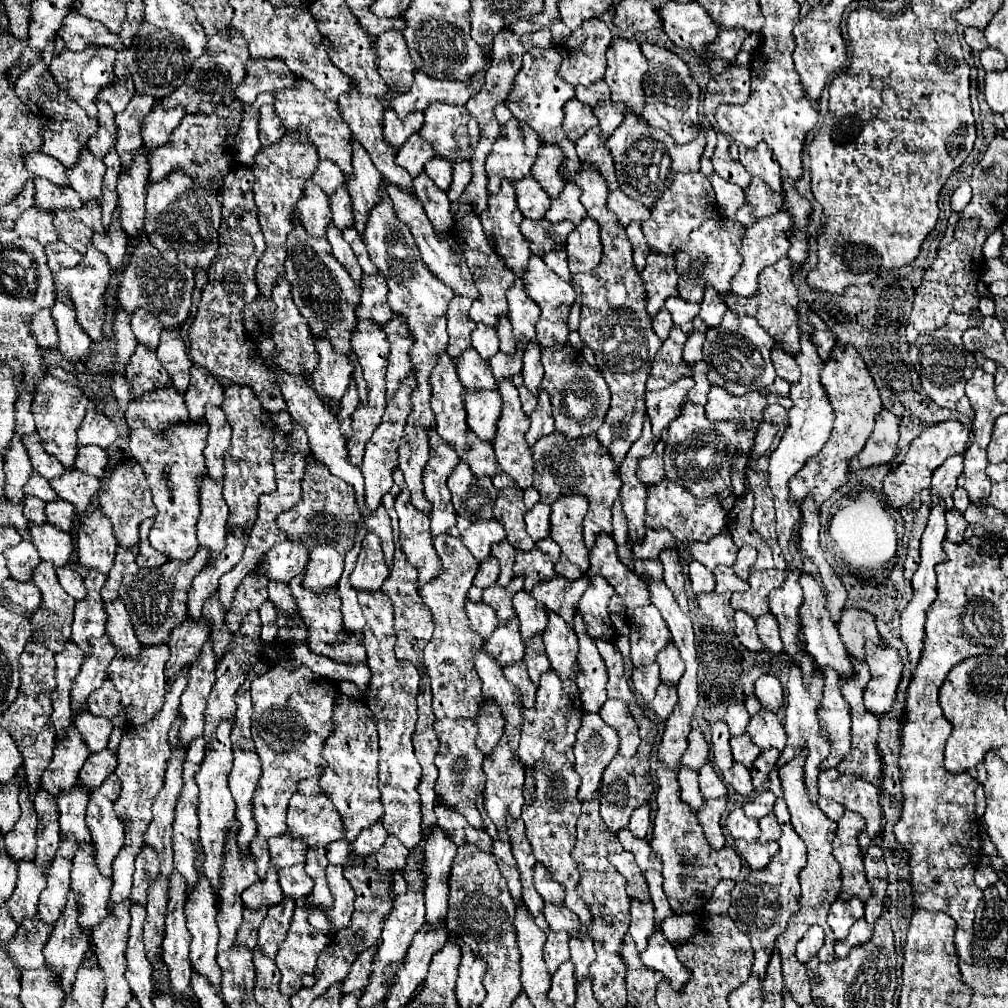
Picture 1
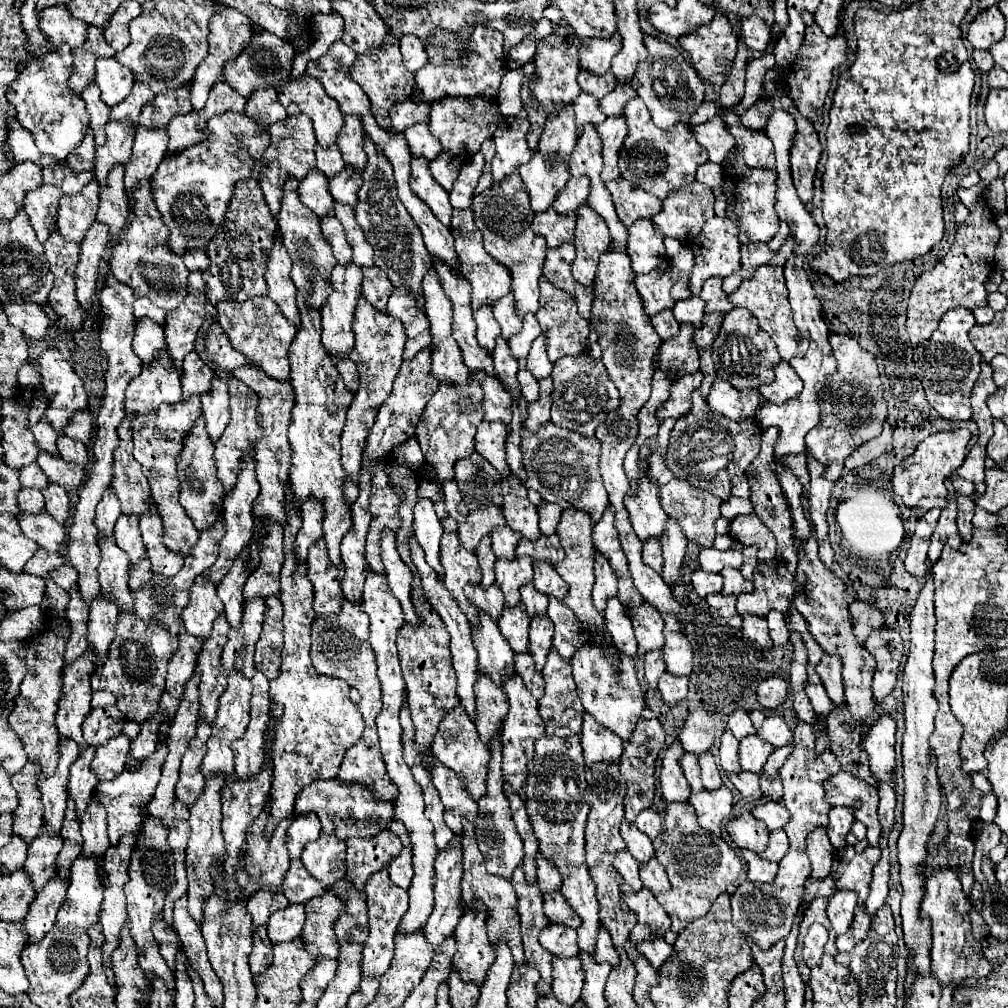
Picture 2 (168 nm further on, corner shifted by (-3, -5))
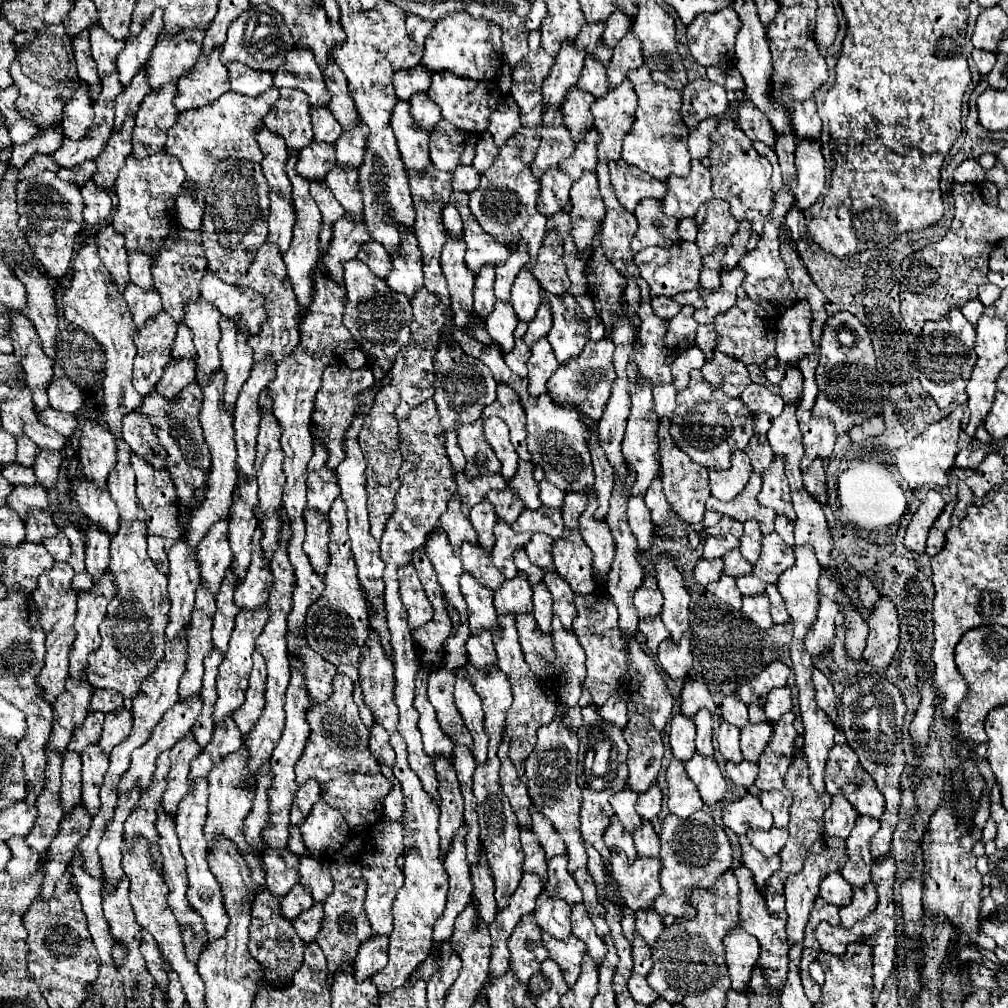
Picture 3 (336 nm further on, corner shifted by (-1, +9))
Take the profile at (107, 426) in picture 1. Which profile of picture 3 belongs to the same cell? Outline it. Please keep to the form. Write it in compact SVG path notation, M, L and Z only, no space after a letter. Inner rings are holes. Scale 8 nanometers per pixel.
M70 378L68 380L52 380L48 396L50 396L50 404L54 410L68 412L68 414L78 414L86 400L84 392Z

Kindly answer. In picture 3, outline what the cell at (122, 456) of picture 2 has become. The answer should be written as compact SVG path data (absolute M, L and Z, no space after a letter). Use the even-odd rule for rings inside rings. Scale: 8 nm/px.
M88 238L82 242L82 248L74 256L72 264L72 282L70 288L64 292L64 316L74 322L82 324L86 332L90 332L96 340L102 342L106 352L106 378L104 378L104 410L102 420L106 422L108 432L120 440L122 438L122 418L128 412L134 412L142 406L142 396L132 386L132 364L136 356L134 348L134 324L130 320L130 308L126 308L126 300L118 292L116 284L110 280L110 274L102 266L102 260L98 256L94 238Z

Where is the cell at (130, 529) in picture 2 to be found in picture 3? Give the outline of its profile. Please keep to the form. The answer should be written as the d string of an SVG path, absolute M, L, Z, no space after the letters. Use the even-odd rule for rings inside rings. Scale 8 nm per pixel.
M126 442L118 444L118 464L110 476L108 492L120 510L120 520L132 522L138 518L138 500L136 500L136 478L130 468L130 446Z

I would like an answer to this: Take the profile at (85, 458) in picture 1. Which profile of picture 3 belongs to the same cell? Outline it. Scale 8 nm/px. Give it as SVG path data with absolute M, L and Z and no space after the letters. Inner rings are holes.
M50 408L50 412L42 412L42 420L40 422L50 426L50 428L54 428L56 432L60 432L66 438L70 438L78 430L78 420L74 416L58 412L54 408Z

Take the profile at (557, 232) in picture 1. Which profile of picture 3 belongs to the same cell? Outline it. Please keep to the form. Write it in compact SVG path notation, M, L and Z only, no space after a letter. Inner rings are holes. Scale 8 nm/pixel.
M550 168L540 180L540 196L538 196L538 212L550 218L560 212L568 204L568 192L572 188L572 180L564 176L558 168Z

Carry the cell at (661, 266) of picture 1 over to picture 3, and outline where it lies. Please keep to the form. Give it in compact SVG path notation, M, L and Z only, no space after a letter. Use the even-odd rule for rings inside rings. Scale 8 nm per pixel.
M682 242L674 244L674 248L646 248L634 256L640 276L650 284L650 296L674 296L678 292L694 290L700 286L700 270L702 270L702 258L694 242Z

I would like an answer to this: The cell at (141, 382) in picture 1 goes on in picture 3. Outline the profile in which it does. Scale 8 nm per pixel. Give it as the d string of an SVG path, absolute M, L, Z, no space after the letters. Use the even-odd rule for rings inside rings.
M128 284L128 288L124 290L124 300L130 306L132 312L132 322L136 326L136 330L144 328L146 320L154 318L158 312L162 312L162 304L158 300L158 292L142 292L142 288Z

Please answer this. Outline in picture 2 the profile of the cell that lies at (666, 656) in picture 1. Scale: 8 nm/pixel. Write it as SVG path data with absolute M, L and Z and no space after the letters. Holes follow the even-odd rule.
M662 614L666 628L666 644L662 648L666 670L676 676L690 676L692 672L692 646L684 634L684 624L676 614Z

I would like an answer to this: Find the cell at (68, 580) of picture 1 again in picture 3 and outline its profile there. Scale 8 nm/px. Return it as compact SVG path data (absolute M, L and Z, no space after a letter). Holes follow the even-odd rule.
M62 532L54 538L46 538L44 546L56 562L68 562L68 558L70 558L70 540Z

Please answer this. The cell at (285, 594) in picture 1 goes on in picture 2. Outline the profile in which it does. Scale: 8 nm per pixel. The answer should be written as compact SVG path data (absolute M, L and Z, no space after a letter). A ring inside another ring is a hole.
M288 488L288 530L284 530L284 554L286 562L280 574L280 600L284 604L284 648L282 648L282 674L270 682L270 698L284 706L280 724L272 724L266 730L266 738L272 740L270 762L274 764L272 788L270 788L270 822L266 824L268 836L278 822L288 818L294 810L296 794L310 782L320 778L332 778L338 774L344 752L364 732L364 720L358 706L350 700L350 686L344 680L316 674L310 662L310 626L316 618L312 614L312 582L308 582L306 564L296 566L292 558L292 538L300 528L300 508L294 506L292 488Z

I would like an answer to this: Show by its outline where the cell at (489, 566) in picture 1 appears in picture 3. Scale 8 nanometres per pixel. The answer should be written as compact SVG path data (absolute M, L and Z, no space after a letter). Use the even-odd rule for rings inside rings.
M488 500L478 502L472 510L470 510L470 522L474 526L474 530L478 532L478 540L480 546L490 552L494 546L494 524L496 524L496 516L494 516L494 508L490 508Z

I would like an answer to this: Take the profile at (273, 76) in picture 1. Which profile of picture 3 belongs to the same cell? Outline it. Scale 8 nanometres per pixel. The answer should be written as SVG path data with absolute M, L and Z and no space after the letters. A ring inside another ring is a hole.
M262 4L262 6L252 6L238 20L234 20L234 24L228 30L226 44L222 46L220 60L222 60L222 64L240 62L254 70L276 72L276 68L282 64L286 52L290 52L290 48L294 48L294 40L290 36L290 30L286 28L282 16L276 10L272 10L270 6Z

